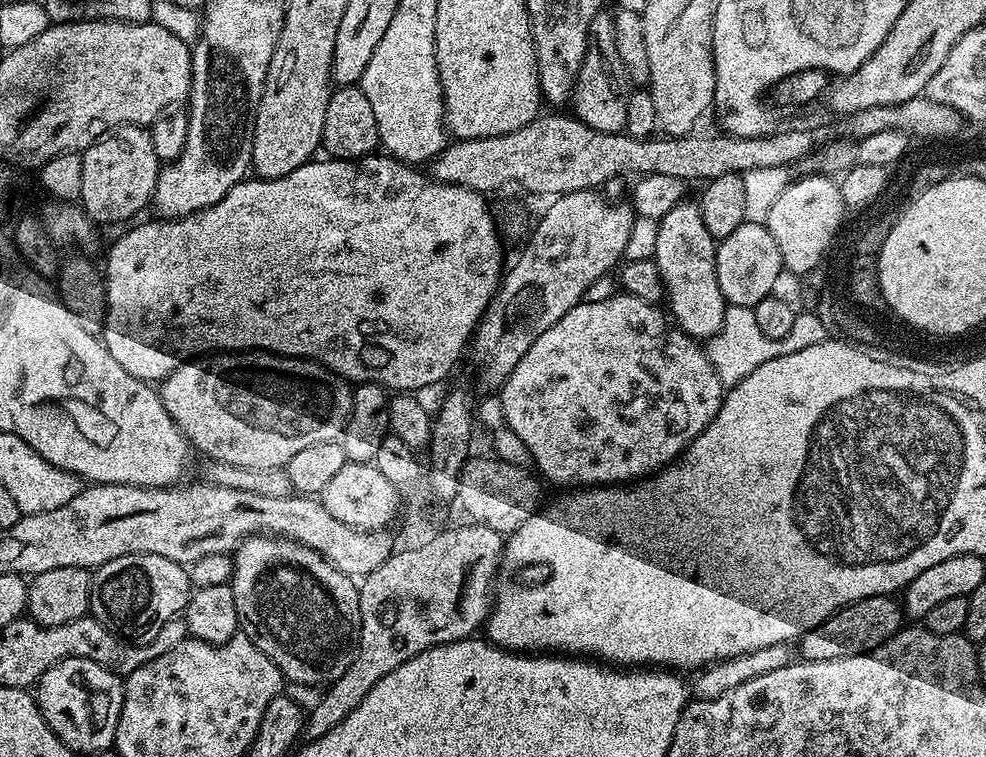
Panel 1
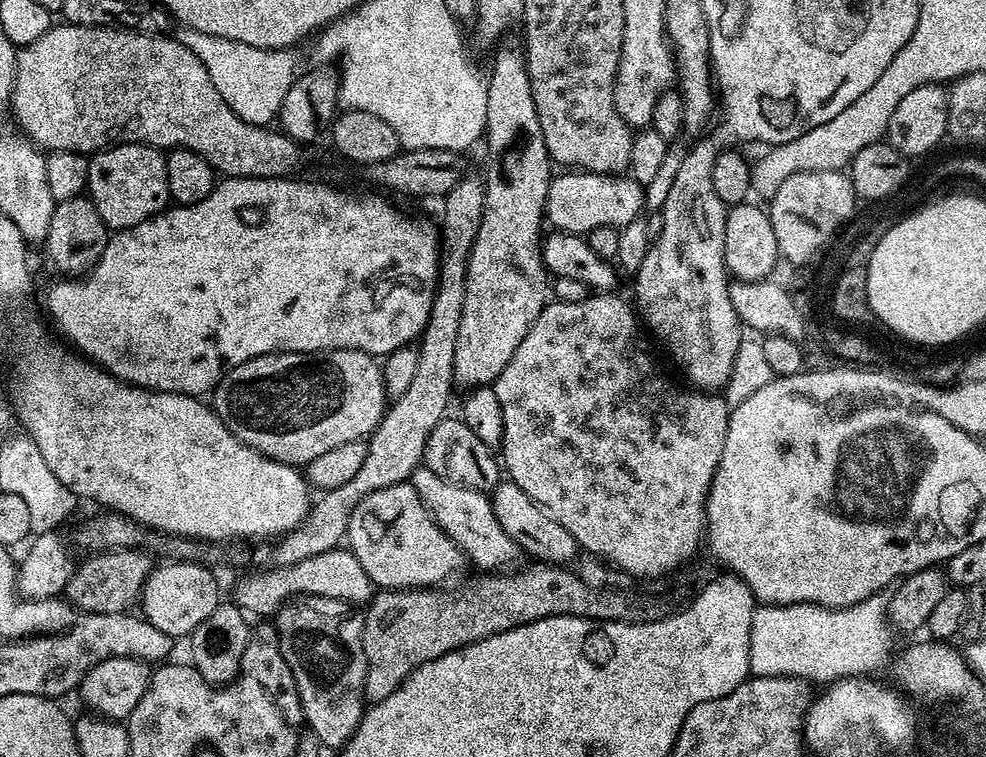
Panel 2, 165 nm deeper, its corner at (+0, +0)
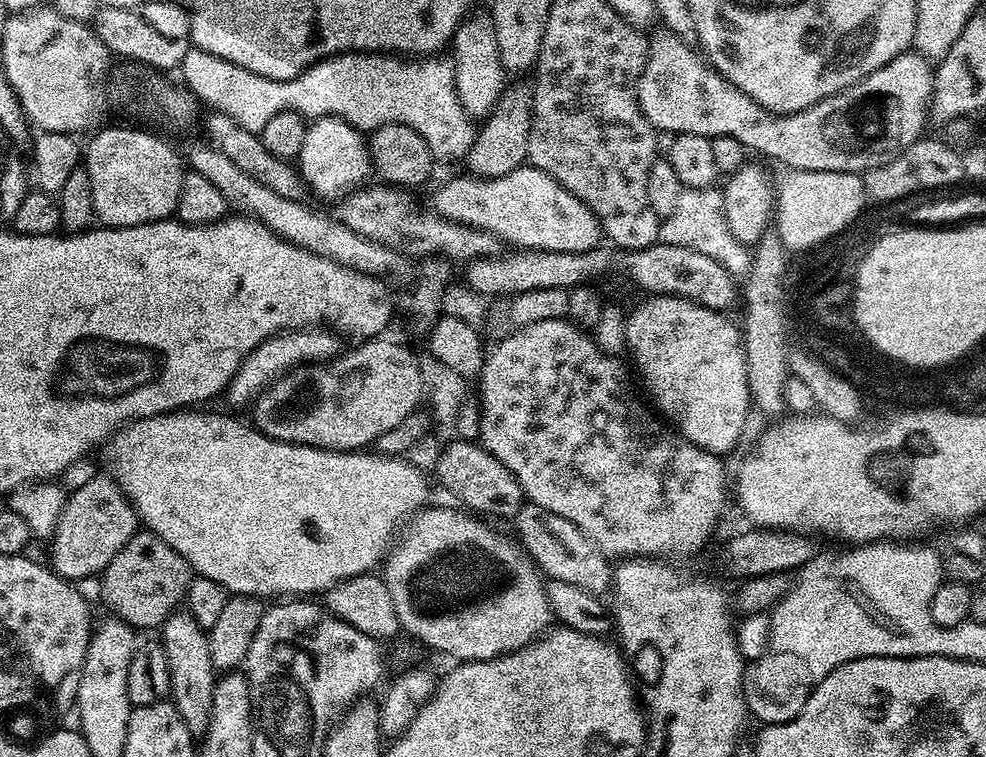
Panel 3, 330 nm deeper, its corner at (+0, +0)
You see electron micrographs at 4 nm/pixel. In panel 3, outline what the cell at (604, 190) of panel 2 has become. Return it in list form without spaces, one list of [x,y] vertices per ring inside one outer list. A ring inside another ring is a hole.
[[[523,164],[510,174],[495,177],[463,175],[450,179],[433,194],[430,204],[440,216],[494,233],[503,243],[525,251],[585,252],[601,243],[600,223],[590,206],[532,165]]]

